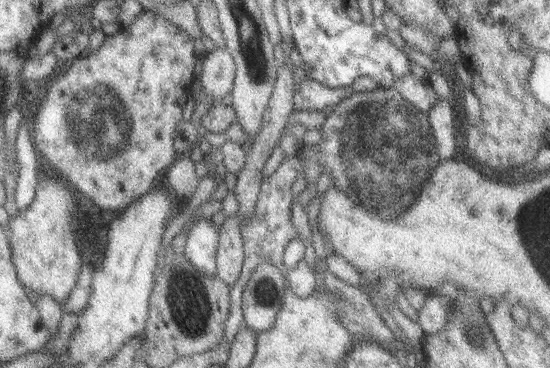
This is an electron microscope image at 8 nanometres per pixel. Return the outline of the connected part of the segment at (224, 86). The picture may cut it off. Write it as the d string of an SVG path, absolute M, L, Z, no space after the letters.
M221 46L221 48L214 48L201 58L202 66L199 73L201 89L206 97L221 101L222 97L230 93L234 82L231 54Z

